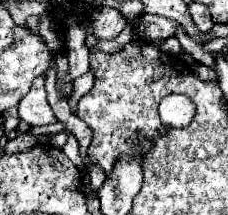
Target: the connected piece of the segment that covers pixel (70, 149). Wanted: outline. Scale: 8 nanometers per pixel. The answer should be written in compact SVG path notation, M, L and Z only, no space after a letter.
M67 133L67 135L69 135L69 139L67 139L63 151L65 151L65 155L67 155L77 167L83 167L83 161L81 161L81 157L79 157L79 145L77 145L77 139L73 137L73 133Z

